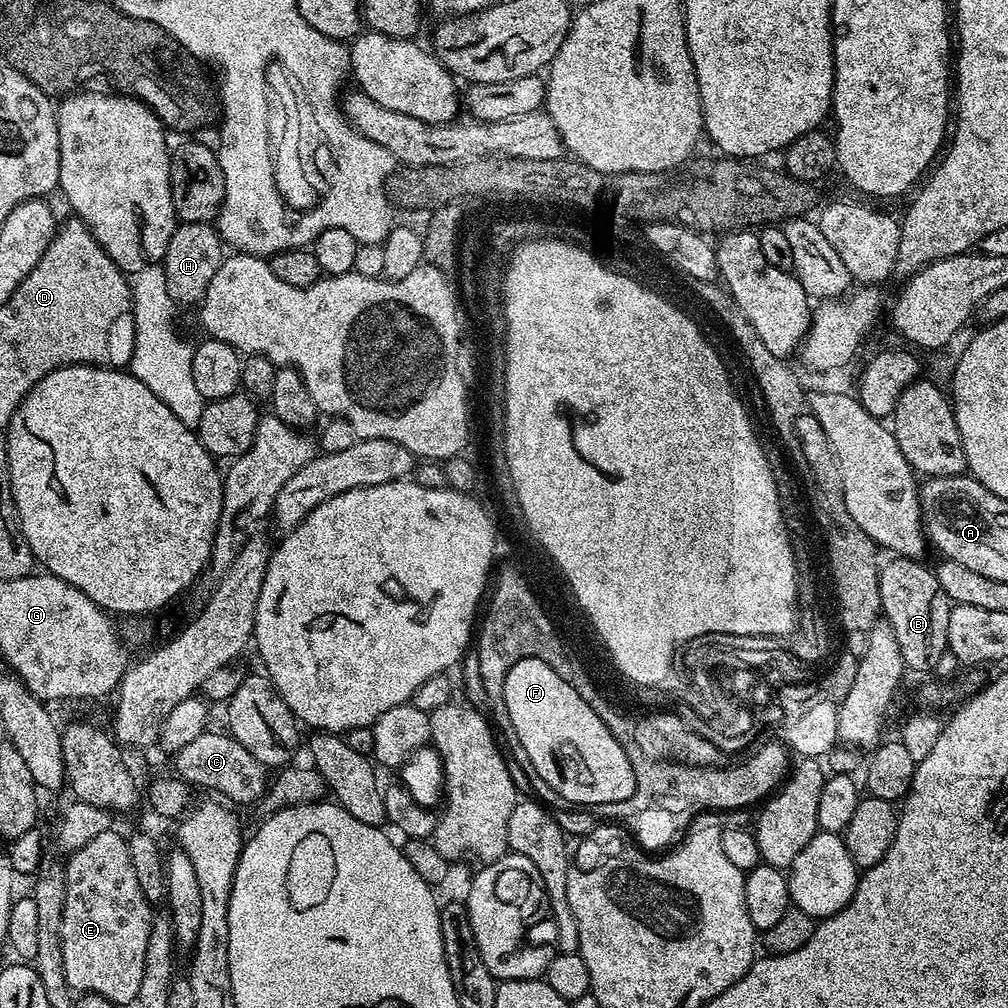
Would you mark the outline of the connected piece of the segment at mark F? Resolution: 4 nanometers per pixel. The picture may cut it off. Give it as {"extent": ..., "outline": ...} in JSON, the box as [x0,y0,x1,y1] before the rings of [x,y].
{"extent":[504,658,636,806],"outline":[[[538,658],[514,662],[506,674],[504,697],[511,728],[518,734],[531,765],[562,798],[570,798],[573,806],[593,806],[622,802],[634,794],[636,775],[626,750],[571,683],[555,673],[553,665]]]}

